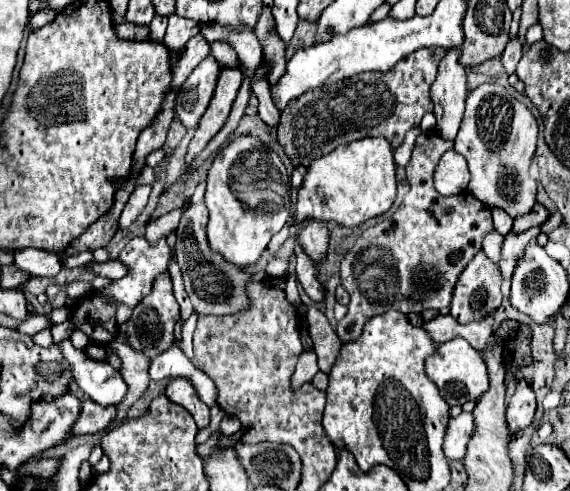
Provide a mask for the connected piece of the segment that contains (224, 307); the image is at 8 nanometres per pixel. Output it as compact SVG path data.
M204 202L192 204L182 214L178 224L176 252L188 298L192 300L194 312L198 316L208 316L208 314L224 316L224 314L240 312L248 306L248 296L246 296L248 276L240 268L232 268L232 264L224 264L224 260L220 260L212 250L208 250L208 240L204 236L206 224L208 224L208 208Z

